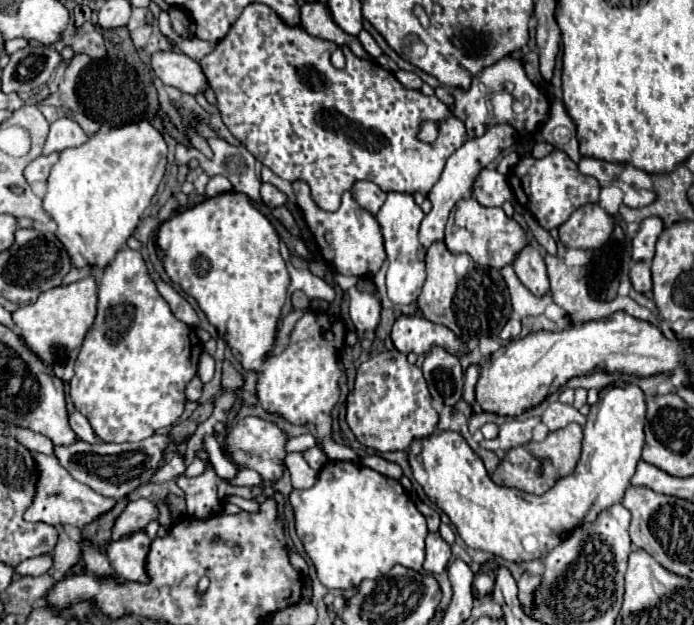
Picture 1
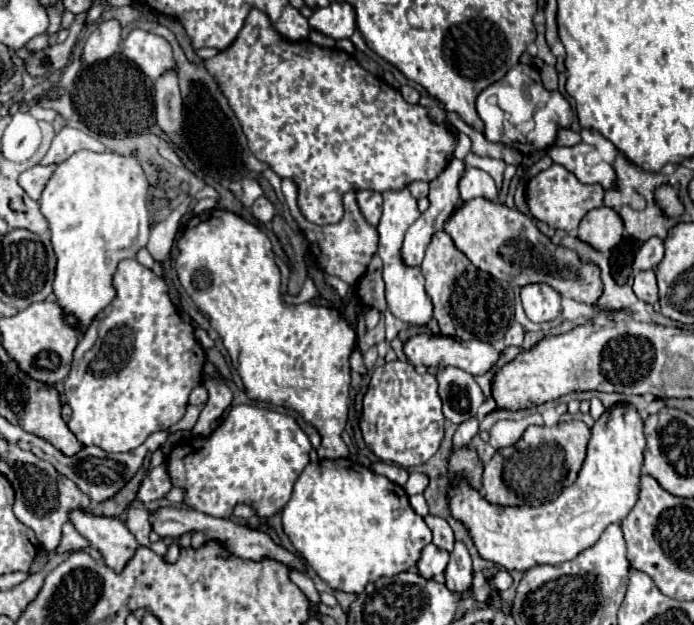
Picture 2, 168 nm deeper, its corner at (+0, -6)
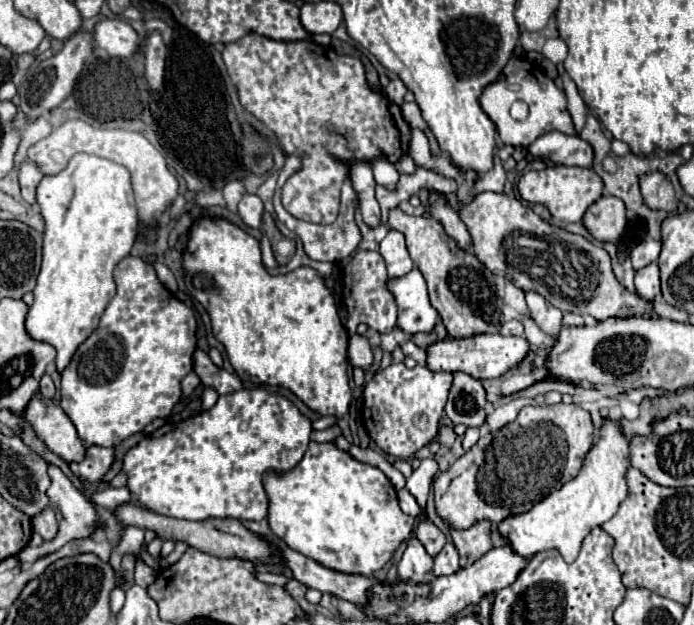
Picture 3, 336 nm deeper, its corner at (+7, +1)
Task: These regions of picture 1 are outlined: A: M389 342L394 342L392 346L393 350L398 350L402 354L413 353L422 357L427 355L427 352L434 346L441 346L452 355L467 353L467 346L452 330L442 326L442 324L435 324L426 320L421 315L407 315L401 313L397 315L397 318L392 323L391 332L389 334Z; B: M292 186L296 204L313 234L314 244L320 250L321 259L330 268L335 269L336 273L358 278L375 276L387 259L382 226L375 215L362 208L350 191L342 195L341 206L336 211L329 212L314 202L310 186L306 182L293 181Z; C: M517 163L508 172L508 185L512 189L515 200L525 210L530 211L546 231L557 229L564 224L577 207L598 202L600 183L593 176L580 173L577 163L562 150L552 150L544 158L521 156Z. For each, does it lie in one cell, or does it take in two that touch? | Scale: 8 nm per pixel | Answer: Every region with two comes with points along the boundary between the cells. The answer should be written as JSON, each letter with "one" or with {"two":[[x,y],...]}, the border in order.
{"A":"one","B":"one","C":"one"}

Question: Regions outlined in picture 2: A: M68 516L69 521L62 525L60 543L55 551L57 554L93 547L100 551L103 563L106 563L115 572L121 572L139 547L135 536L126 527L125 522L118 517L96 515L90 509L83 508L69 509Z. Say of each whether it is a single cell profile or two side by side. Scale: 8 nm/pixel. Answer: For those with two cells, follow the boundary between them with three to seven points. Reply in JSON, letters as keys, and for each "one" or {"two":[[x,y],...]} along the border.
{"A":{"two":[[69,520],[78,533],[89,546]]}}

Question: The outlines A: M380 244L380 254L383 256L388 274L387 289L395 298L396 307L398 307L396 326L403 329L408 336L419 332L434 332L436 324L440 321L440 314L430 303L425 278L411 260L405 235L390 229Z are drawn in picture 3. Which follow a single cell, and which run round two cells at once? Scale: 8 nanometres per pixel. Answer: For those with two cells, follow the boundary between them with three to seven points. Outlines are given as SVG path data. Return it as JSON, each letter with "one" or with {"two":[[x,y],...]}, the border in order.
{"A":{"two":[[413,265],[407,273],[395,278],[388,278]]}}

